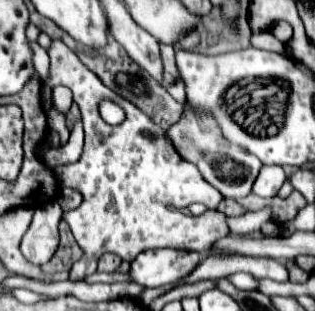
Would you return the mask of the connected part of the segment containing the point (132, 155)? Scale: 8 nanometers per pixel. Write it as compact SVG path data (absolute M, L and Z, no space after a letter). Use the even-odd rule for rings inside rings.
M60 39L52 41L50 49L50 75L46 85L48 87L56 87L56 85L64 85L74 93L74 101L80 105L82 111L82 119L84 119L84 153L80 157L78 163L74 165L64 165L64 167L56 167L54 173L60 181L62 187L70 187L76 189L82 195L82 203L74 209L64 213L64 219L68 221L78 245L84 249L84 259L80 259L78 263L72 265L70 269L70 277L68 281L84 281L86 275L90 275L90 271L96 271L96 255L102 253L116 253L122 261L132 261L138 253L146 251L146 249L160 249L160 247L172 247L172 249L186 249L186 251L210 251L212 245L216 241L220 241L222 237L230 235L226 216L216 209L209 209L201 216L184 214L181 209L166 207L166 189L168 183L180 183L180 175L200 175L200 171L196 169L196 165L184 161L176 149L172 149L172 145L166 141L164 131L156 129L150 121L148 115L144 115L136 105L132 105L130 101L122 99L118 93L114 93L112 89L108 89L84 63L80 63L80 59L76 57L76 53L72 49L68 49ZM110 99L116 105L120 105L128 117L128 121L122 121L120 125L108 125L98 111L100 101ZM144 131L154 133L154 141L148 139L144 135Z

